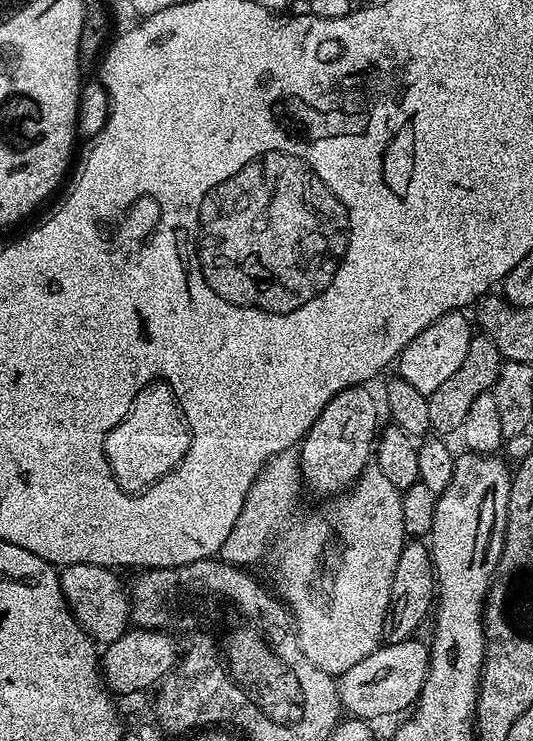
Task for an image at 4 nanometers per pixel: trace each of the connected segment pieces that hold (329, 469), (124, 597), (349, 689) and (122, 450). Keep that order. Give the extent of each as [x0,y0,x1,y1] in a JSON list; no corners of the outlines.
[[298,386,378,494],[59,564,130,645],[336,639,429,722],[104,381,186,494]]

